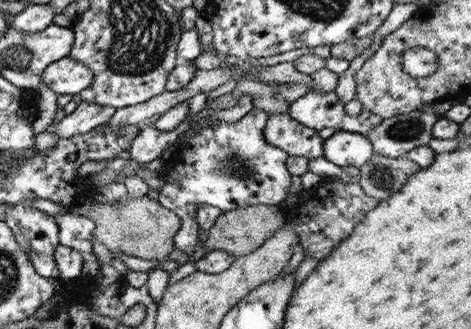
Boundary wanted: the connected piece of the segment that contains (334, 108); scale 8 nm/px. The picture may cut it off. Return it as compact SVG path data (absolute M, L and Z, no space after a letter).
M310 90L302 97L290 102L287 114L297 124L318 131L335 128L336 131L366 134L380 125L381 118L361 110L358 116L348 116L334 92Z

